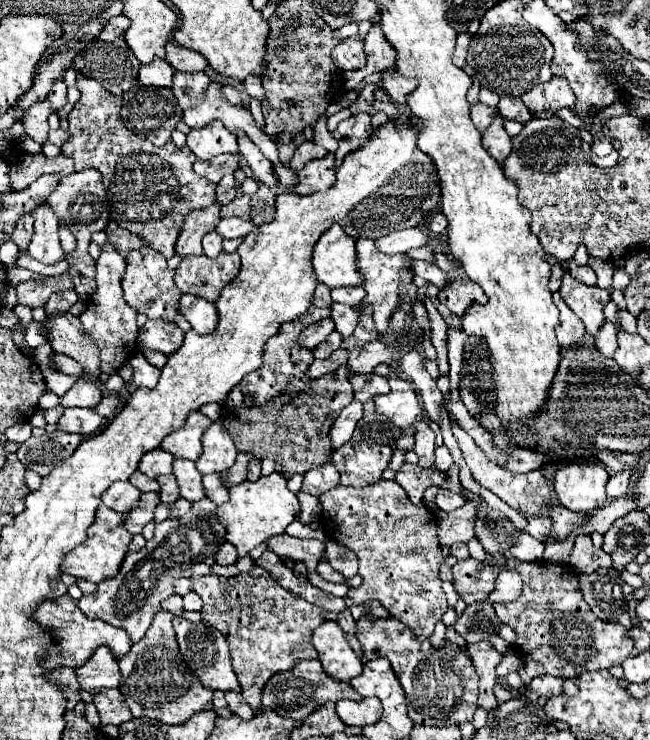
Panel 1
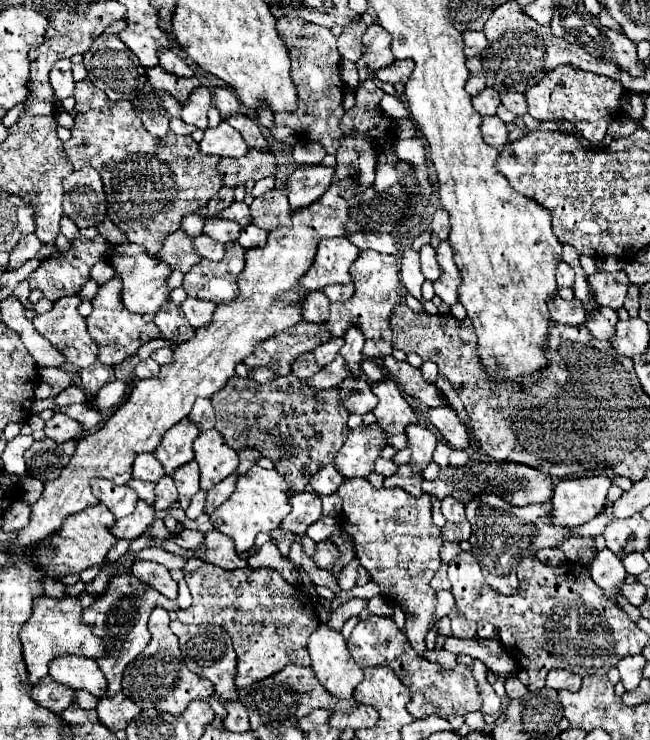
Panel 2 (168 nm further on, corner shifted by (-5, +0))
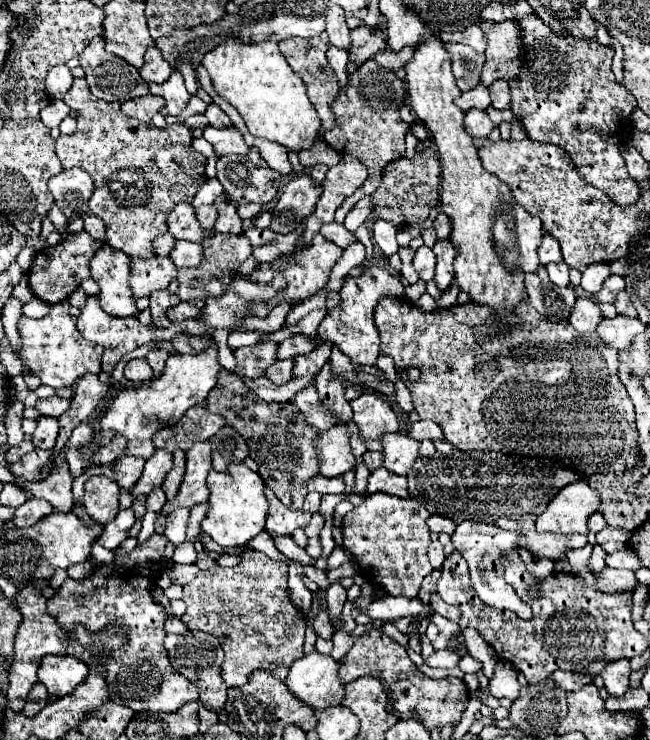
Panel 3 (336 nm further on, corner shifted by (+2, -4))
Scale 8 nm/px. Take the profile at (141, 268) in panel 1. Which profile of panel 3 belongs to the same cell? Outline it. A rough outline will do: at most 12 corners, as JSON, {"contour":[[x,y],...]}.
{"contour":[[105,244],[91,260],[99,304],[135,316],[129,256]]}

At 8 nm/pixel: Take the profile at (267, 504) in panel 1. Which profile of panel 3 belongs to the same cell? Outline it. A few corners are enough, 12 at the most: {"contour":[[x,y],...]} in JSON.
{"contour":[[241,462],[211,470],[203,534],[241,546],[265,530],[265,484]]}

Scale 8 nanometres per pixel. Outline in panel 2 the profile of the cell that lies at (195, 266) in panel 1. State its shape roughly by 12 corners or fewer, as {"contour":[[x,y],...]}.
{"contour":[[244,248],[200,260],[184,276],[188,296],[226,304],[238,296]]}

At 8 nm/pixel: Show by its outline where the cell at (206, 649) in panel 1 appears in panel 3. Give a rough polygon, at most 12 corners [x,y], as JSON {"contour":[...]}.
{"contour":[[205,632],[167,634],[171,666],[221,712],[227,686],[223,650]]}

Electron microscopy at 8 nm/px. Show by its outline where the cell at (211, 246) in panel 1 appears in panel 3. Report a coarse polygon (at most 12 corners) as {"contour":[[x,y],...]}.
{"contour":[[177,240],[169,258],[177,268],[199,266],[201,244]]}

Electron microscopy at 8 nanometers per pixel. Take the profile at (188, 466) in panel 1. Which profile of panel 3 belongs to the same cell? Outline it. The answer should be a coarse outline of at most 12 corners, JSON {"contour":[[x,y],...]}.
{"contour":[[173,452],[173,468],[163,486],[167,500],[177,496],[185,474],[185,452]]}

